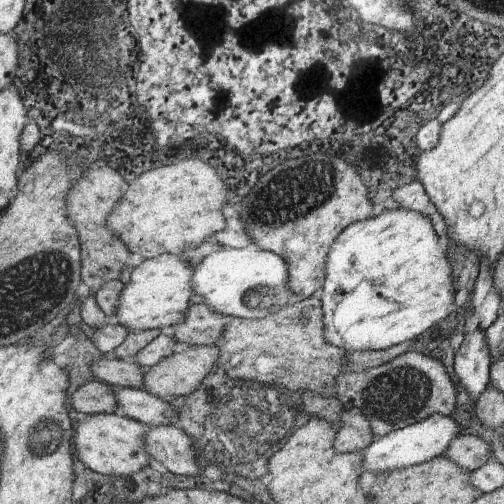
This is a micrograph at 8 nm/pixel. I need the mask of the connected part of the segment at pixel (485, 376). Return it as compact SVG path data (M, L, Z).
M478 326L474 332L465 335L464 342L455 352L456 376L475 403L490 382L490 366L491 356L486 344L486 330Z

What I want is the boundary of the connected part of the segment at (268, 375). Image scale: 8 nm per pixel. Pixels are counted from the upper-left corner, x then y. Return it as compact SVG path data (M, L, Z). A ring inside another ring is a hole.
M310 297L307 302L287 305L264 318L229 317L222 338L215 343L220 348L217 365L238 380L280 384L293 391L301 388L333 397L337 379L344 374L347 351L327 340L322 304L320 299Z

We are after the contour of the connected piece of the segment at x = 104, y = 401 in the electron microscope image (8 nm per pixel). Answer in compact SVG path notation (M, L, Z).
M96 378L91 382L88 381L72 394L72 398L69 398L70 409L92 415L120 414L121 409L116 402L116 389L116 386Z

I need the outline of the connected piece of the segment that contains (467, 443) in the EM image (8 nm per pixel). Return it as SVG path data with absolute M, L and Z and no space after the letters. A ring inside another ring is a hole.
M458 435L445 455L470 471L484 466L492 458L492 446L479 436Z

